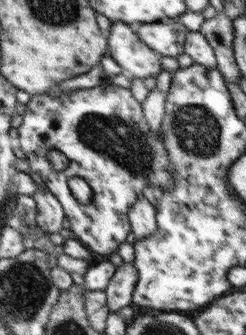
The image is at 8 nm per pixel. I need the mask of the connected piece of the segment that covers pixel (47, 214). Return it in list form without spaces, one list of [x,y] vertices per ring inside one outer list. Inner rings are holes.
[[[38,185],[33,198],[37,202],[38,216],[36,220],[41,231],[60,232],[64,226],[65,213],[56,196],[48,191],[44,185]]]

